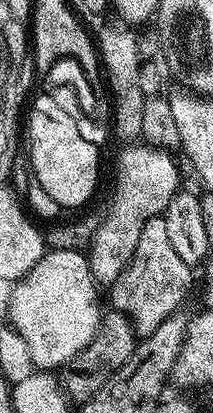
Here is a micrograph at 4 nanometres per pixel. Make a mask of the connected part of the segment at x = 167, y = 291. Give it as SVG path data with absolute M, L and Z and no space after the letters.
M164 218L148 219L139 233L139 241L133 247L130 261L120 268L117 280L113 283L107 299L113 302L112 306L121 311L128 319L132 320L133 326L137 330L138 336L150 335L156 327L163 325L167 317L171 317L173 312L182 306L185 294L189 291L189 275L191 268L187 266L175 253L175 248L171 245L171 240L167 238L167 225Z

